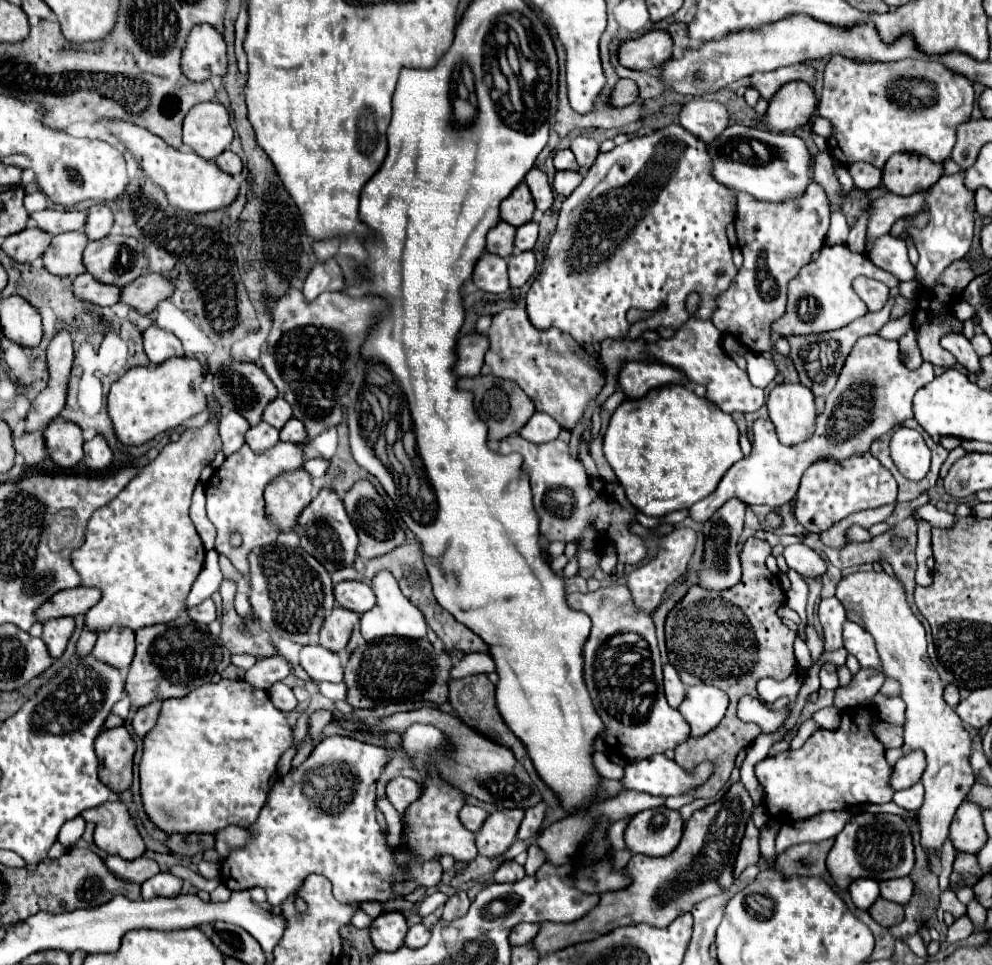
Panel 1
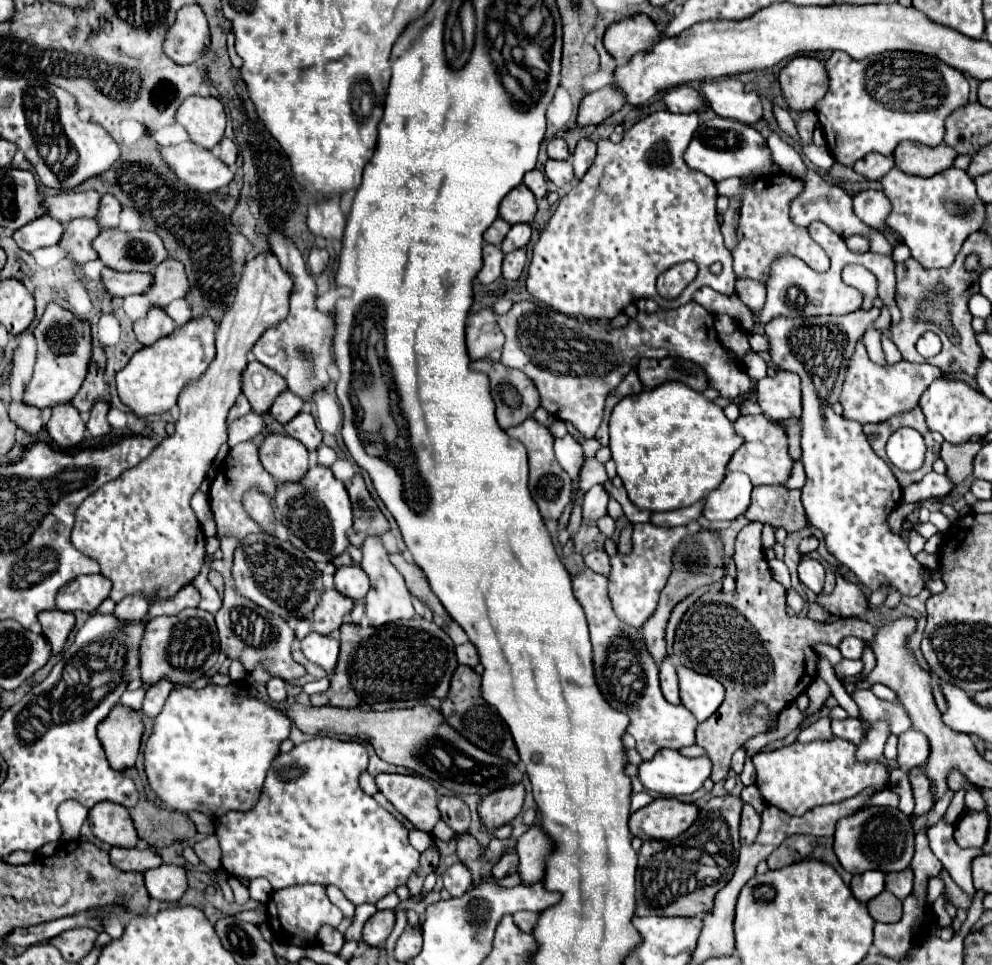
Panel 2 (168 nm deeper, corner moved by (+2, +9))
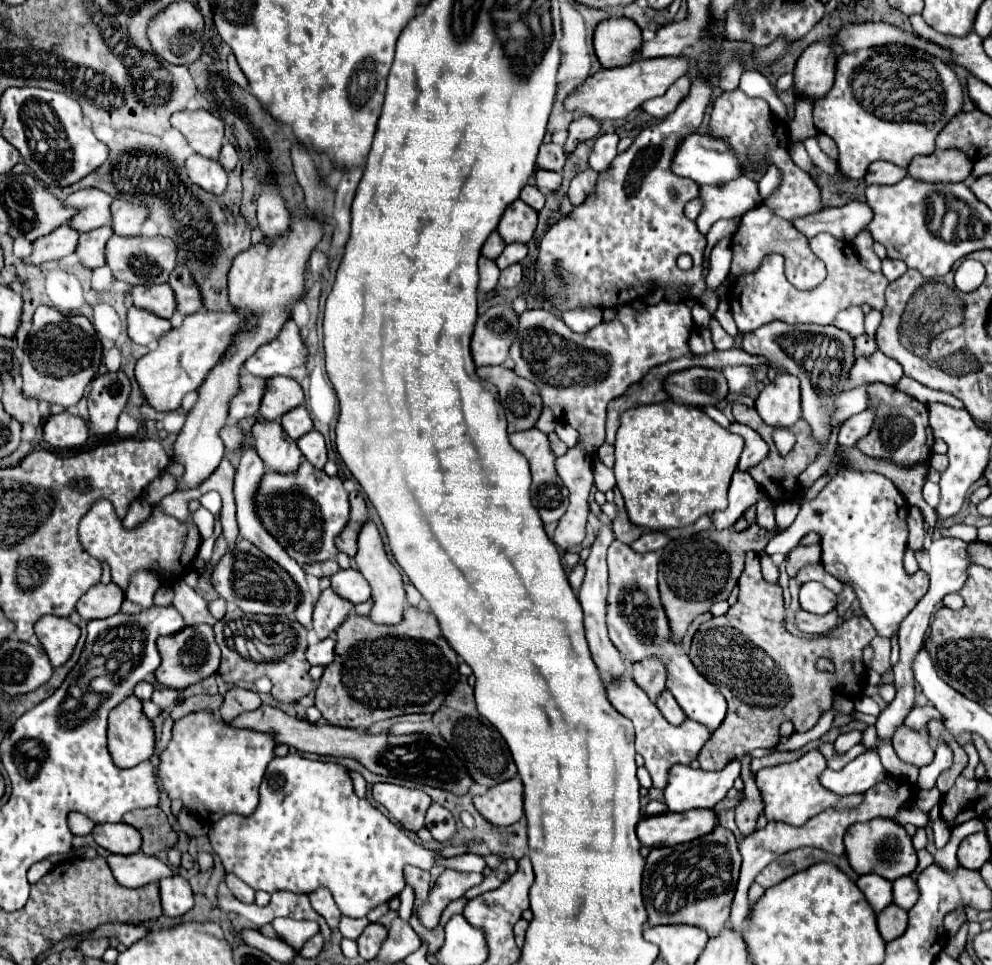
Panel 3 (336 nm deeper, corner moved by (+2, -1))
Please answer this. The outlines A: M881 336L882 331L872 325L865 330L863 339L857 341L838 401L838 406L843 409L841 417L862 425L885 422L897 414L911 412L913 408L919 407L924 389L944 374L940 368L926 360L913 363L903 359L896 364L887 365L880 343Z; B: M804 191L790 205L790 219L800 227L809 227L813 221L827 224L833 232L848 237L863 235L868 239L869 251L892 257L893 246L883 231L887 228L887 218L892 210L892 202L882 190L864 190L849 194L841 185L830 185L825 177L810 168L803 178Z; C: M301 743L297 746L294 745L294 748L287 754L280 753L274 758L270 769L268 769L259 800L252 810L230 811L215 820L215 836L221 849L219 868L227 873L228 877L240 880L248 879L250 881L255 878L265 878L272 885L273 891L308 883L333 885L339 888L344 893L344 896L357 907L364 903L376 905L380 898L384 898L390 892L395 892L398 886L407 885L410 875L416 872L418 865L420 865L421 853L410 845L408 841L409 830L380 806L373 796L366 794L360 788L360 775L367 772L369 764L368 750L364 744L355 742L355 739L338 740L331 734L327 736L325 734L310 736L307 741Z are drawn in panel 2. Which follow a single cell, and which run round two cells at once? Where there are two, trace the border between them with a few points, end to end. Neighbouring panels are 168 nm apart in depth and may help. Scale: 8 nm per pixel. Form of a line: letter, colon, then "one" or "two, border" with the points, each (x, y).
A: two, border (863, 338), (868, 355), (876, 362), (886, 365)
B: two, border (853, 194), (852, 211), (869, 226), (882, 231)
C: one

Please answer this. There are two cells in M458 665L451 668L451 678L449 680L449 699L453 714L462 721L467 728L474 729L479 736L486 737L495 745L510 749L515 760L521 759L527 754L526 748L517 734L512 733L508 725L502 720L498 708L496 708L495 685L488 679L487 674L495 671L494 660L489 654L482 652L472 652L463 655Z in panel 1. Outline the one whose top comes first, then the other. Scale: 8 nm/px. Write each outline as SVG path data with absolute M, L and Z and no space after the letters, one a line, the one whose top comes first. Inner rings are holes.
M472 652L463 656L458 665L451 668L451 678L462 678L482 673L490 674L495 671L494 660L487 653Z
M487 674L450 678L448 702L454 710L454 716L458 717L463 725L467 725L467 728L474 729L476 734L486 737L495 745L510 749L518 762L521 762L521 759L525 757L527 751L521 739L518 739L517 734L512 733L508 725L502 720L498 708L496 708L495 685L488 679Z

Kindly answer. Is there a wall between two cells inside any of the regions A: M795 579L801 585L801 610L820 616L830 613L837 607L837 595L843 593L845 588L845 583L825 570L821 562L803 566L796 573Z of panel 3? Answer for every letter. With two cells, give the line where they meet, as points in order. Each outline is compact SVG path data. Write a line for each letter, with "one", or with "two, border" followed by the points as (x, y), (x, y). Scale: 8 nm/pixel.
A: two, border (801, 585), (806, 581), (816, 580), (826, 585), (836, 595)

